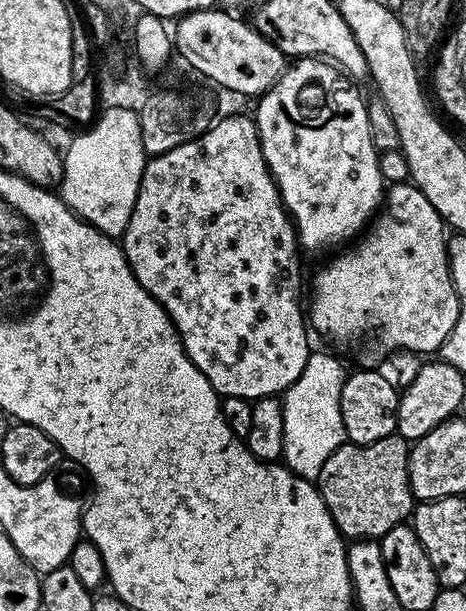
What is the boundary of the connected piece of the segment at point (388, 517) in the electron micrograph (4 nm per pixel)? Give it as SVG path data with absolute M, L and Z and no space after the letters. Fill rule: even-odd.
M396 434L370 444L346 442L323 462L323 470L315 483L342 536L350 541L380 538L387 530L410 519L415 507L409 485L410 447L410 441Z

